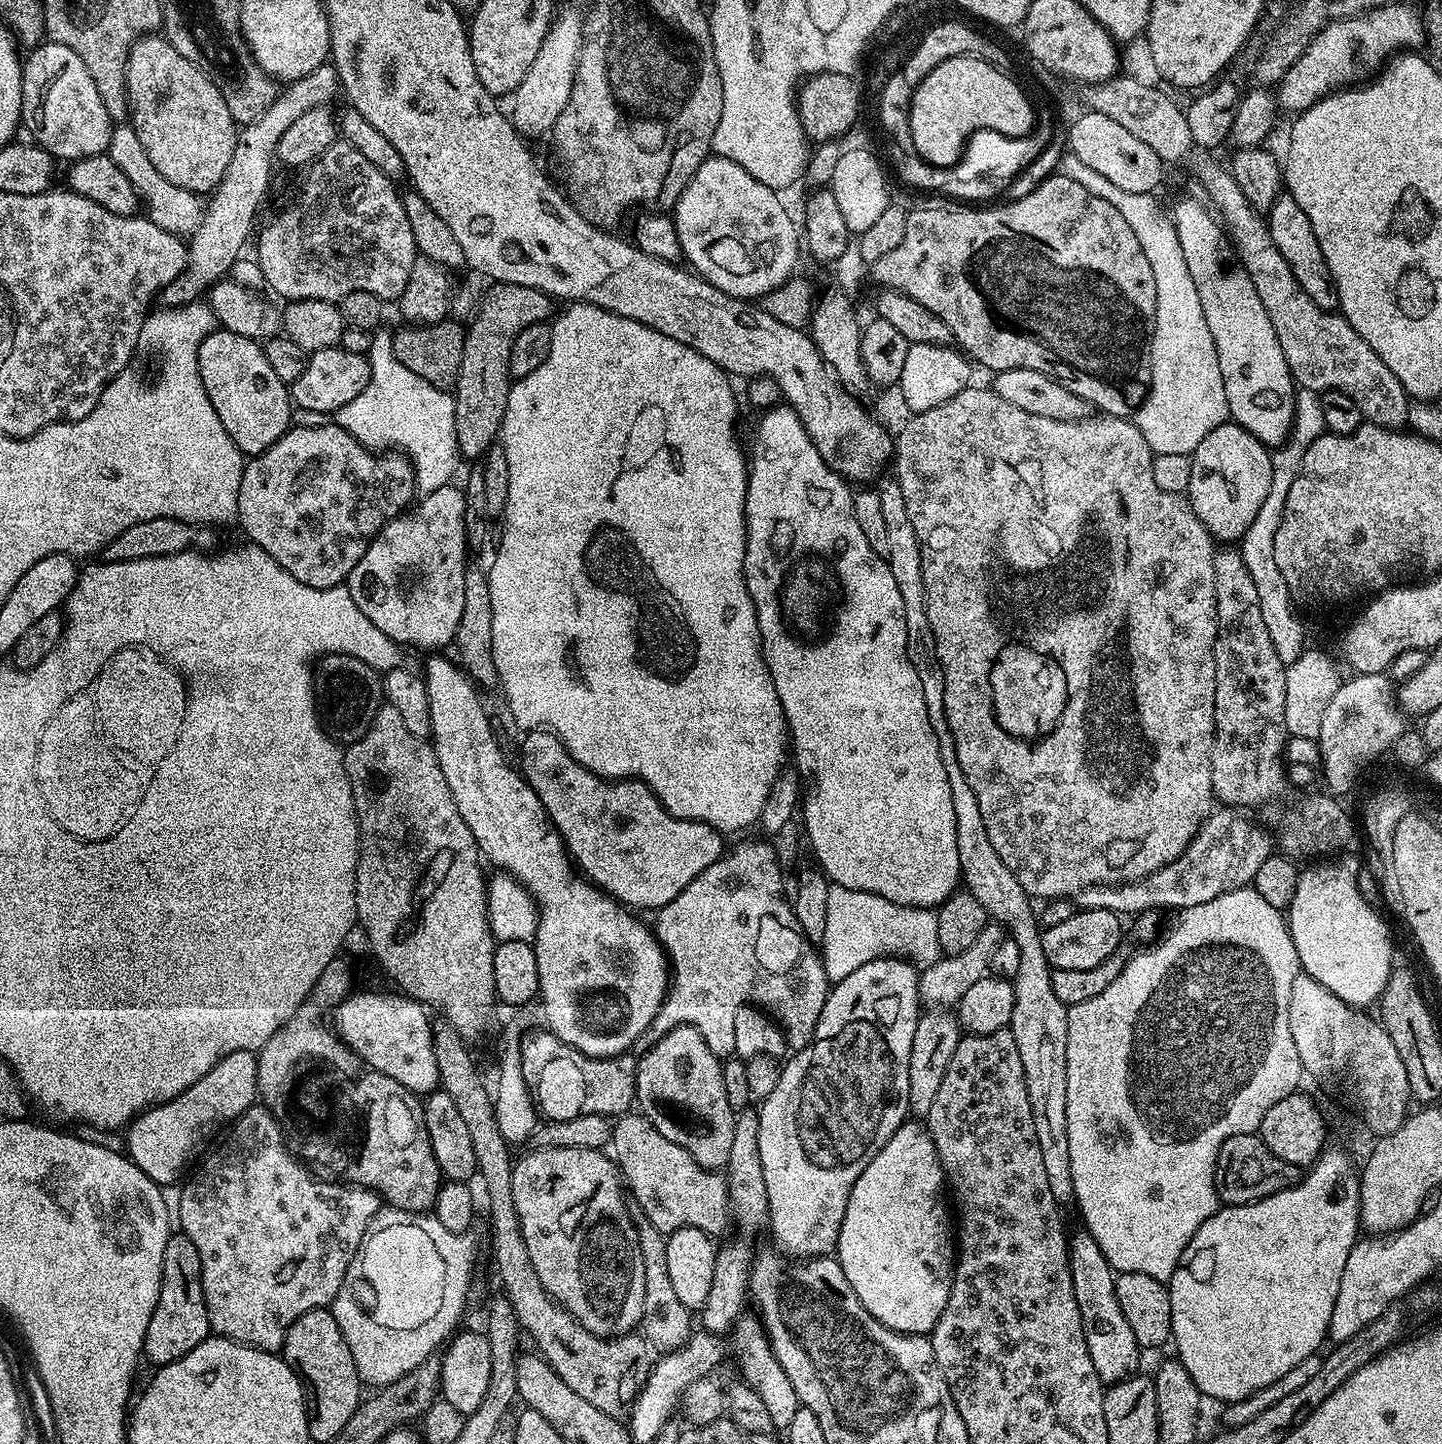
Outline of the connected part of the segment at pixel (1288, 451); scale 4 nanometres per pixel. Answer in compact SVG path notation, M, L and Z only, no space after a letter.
M1291 426L1287 440L1272 452L1270 491L1266 494L1266 499L1262 502L1257 517L1254 518L1249 529L1246 530L1246 534L1238 542L1243 561L1246 563L1247 570L1250 571L1250 578L1253 579L1254 586L1257 588L1289 588L1286 578L1282 575L1282 570L1278 567L1278 562L1275 561L1274 535L1277 534L1278 526L1281 525L1286 497L1294 480L1301 473L1302 461L1311 443L1312 441L1308 440L1308 444L1304 444L1305 452L1300 452L1300 456L1296 456L1296 428Z

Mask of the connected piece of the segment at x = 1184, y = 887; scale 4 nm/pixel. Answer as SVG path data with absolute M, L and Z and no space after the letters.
M1217 807L1198 830L1190 846L1186 846L1184 853L1174 858L1174 862L1162 866L1146 878L1131 880L1128 884L1086 886L1081 892L1075 893L1075 907L1089 912L1110 910L1132 918L1142 912L1164 908L1183 910L1202 906L1224 892L1249 887L1262 862L1273 855L1274 840L1255 819L1252 821L1248 816L1251 815L1234 808Z

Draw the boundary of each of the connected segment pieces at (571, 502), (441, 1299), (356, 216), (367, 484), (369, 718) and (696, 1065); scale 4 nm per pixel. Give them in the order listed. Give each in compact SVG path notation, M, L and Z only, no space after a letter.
M572 302L560 317L551 321L552 337L550 338L550 354L538 370L526 374L526 378L515 381L508 390L508 405L504 415L502 443L506 450L506 458L510 462L510 494L502 513L504 528L500 532L498 558L494 558L494 566L488 573L490 586L490 606L494 610L494 626L492 627L492 649L494 650L494 666L498 670L498 688L504 691L504 700L508 703L508 712L516 719L516 724L523 730L543 730L552 732L564 743L566 750L582 766L586 766L594 774L603 776L605 780L641 780L663 804L671 816L679 820L697 820L719 830L721 834L740 832L759 821L770 794L770 788L778 778L781 768L786 764L784 748L789 747L790 737L788 725L784 722L782 702L778 702L778 690L774 690L774 682L770 678L770 670L760 650L760 631L756 607L746 590L744 581L744 551L746 550L746 490L748 489L748 466L746 452L740 449L736 441L736 392L732 389L733 381L729 373L720 368L710 358L698 354L689 344L678 342L642 322L634 322L630 318L622 318L613 312L602 310L593 304Z
M391 1206L381 1207L380 1213L368 1223L366 1234L357 1246L354 1258L346 1270L346 1278L330 1305L332 1317L338 1322L338 1330L342 1330L342 1338L346 1338L346 1346L350 1346L350 1354L354 1354L354 1366L365 1385L373 1384L373 1389L379 1390L410 1374L427 1356L433 1355L453 1335L458 1326L456 1323L459 1322L460 1315L464 1312L464 1303L468 1300L468 1287L472 1284L472 1240L470 1237L471 1235L463 1232L446 1230L446 1226L438 1222L435 1214L425 1214L423 1211L407 1212Z
M347 142L329 146L318 159L307 165L304 174L296 188L296 197L281 212L274 213L265 224L263 221L259 225L255 237L256 260L265 282L288 302L339 302L346 298L346 294L354 294L354 290L370 290L370 294L378 294L385 302L399 301L409 284L418 253L401 193L396 193L397 185L384 176L370 158L364 158Z
M335 422L309 428L292 426L274 446L245 463L238 490L238 525L255 547L270 554L298 582L315 588L334 588L347 581L384 525L405 511L417 492L416 471L407 456L377 454Z
M342 654L321 656L314 665L312 686L318 715L325 729L331 730L341 745L347 746L362 738L366 730L370 730L370 722L374 722L381 704L385 703L381 673L376 673L371 666L367 659Z
M678 1025L649 1048L644 1057L639 1057L637 1066L635 1103L639 1111L662 1138L682 1146L698 1166L727 1169L738 1114L726 1098L721 1057L711 1052L702 1034L690 1025Z

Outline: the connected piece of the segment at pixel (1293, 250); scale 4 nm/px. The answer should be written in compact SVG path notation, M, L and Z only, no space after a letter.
M1282 194L1272 209L1266 214L1270 238L1274 238L1274 246L1278 246L1278 254L1286 258L1294 278L1298 278L1298 286L1310 294L1310 298L1322 310L1335 312L1339 309L1338 286L1330 274L1330 266L1326 266L1326 258L1322 258L1322 246L1318 246L1318 238L1314 238L1314 230L1310 226L1310 218L1306 218L1302 206L1294 202L1294 198Z

